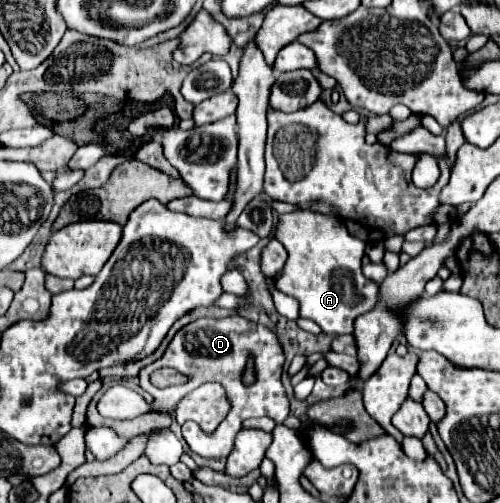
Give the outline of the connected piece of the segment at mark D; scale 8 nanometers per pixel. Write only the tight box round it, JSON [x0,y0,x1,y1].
[138,315,290,459]

